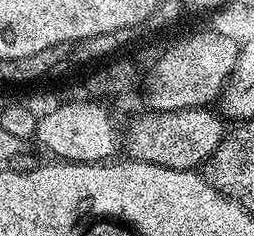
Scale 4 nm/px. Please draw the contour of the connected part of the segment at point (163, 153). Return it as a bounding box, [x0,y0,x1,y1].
[127,108,227,170]

